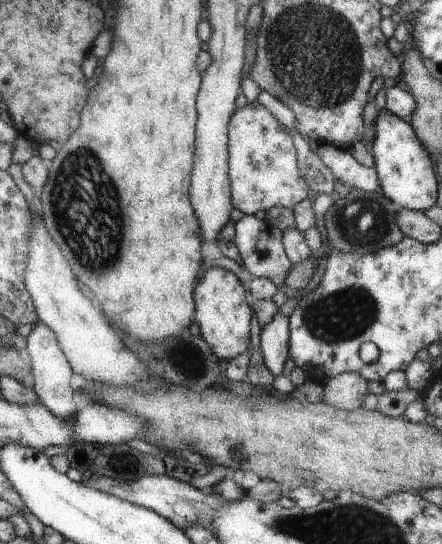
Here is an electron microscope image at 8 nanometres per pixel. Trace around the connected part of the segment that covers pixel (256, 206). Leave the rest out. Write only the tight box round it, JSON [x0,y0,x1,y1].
[227,102,311,215]

